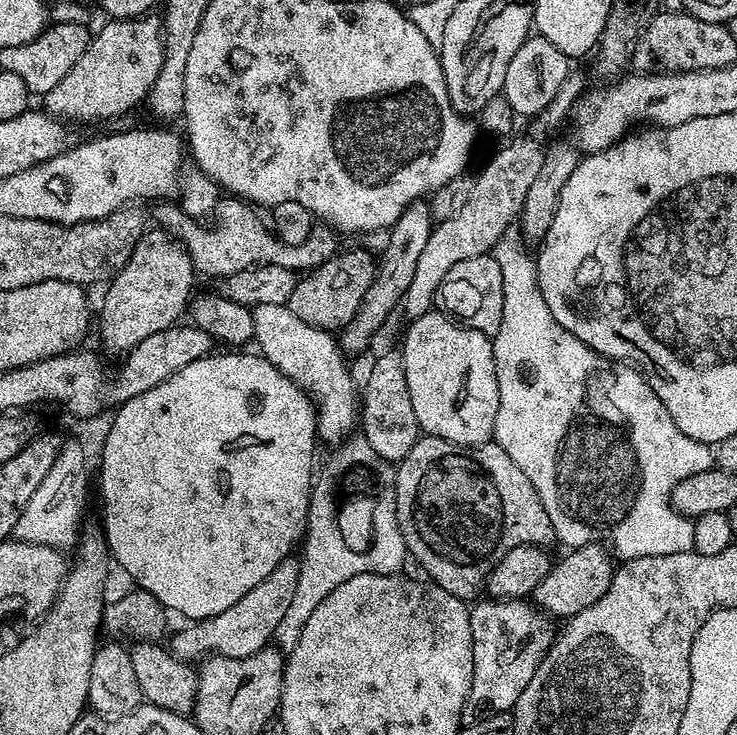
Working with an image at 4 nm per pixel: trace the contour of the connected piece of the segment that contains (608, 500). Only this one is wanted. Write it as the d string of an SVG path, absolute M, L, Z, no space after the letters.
M506 234L496 244L494 255L498 266L502 270L502 326L498 330L496 336L491 337L492 349L494 350L494 362L496 363L496 373L498 374L498 418L496 419L496 431L494 433L495 443L502 446L502 450L506 450L506 454L510 454L510 458L514 458L514 466L518 466L518 470L522 470L522 474L526 474L526 478L530 478L530 486L534 486L534 490L538 494L538 498L542 498L542 506L546 506L546 514L552 523L552 531L557 541L568 544L569 549L577 548L583 544L599 544L603 542L617 557L620 558L642 558L643 556L665 556L666 554L674 554L675 552L693 551L692 543L694 542L694 530L692 529L692 520L689 517L681 516L675 508L672 507L672 490L678 487L686 478L690 478L694 474L702 474L706 470L710 470L714 466L714 452L711 447L702 442L698 442L694 438L690 438L686 434L682 434L682 430L678 430L678 426L674 426L674 418L670 418L670 414L666 410L666 406L662 406L662 398L658 398L658 394L654 394L654 390L648 384L648 378L640 371L639 368L627 362L613 362L607 356L599 356L599 354L590 346L586 346L578 338L574 338L574 334L570 334L570 330L566 330L554 318L554 314L550 314L550 306L546 306L546 302L542 298L542 290L536 281L536 261L526 249L525 241L516 234Z

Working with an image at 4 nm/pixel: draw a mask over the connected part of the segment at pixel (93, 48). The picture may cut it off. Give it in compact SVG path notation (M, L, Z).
M145 14L134 20L109 19L108 25L100 33L93 35L88 42L88 49L70 66L70 74L54 86L54 90L43 93L43 111L49 116L56 117L61 122L73 120L76 124L88 124L91 120L112 120L131 108L136 108L145 103L148 92L154 86L154 78L158 78L158 70L162 70L162 58L164 57L164 37L162 24L155 15Z

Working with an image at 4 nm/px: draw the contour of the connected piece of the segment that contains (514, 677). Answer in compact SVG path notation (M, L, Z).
M484 598L471 605L474 674L468 708L476 711L477 717L484 718L489 713L511 713L518 698L522 698L522 690L530 686L534 670L538 670L542 658L546 658L556 641L558 628L552 624L555 624L553 617L524 598Z

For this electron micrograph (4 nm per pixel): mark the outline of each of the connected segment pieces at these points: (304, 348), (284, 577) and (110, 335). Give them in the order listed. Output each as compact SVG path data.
M257 304L252 308L252 317L252 340L260 347L257 348L259 355L308 393L316 409L317 437L331 446L339 445L349 435L348 427L351 424L353 427L358 412L358 389L352 384L348 373L349 361L337 337L302 322L302 318L297 318L287 304Z
M295 555L287 556L285 560L278 562L278 566L270 574L266 574L266 578L262 578L262 582L258 582L258 586L254 586L254 590L242 594L240 601L230 606L230 610L222 610L222 614L213 616L210 620L185 623L185 628L170 643L171 652L180 660L196 662L209 654L246 658L269 647L278 630L278 622L282 622L290 601L294 599L299 573L299 559Z
M163 230L145 231L140 241L134 246L126 266L116 273L107 285L108 293L104 296L104 305L100 308L100 336L104 344L112 352L127 354L131 352L142 338L150 338L150 334L158 334L162 330L173 327L185 315L190 301L194 295L192 289L192 276L194 269L188 251L175 236L168 235Z

